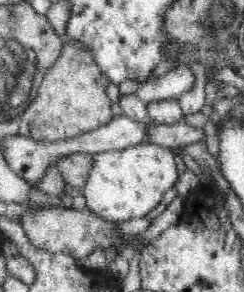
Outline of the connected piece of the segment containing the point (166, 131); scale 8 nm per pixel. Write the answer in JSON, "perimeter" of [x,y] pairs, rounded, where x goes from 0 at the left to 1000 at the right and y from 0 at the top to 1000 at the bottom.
{"perimeter":[[[607,408],[598,414],[602,469],[615,490],[721,510],[811,483],[840,486],[832,438],[803,442],[803,435],[779,435],[746,414],[701,428],[652,428]]]}

